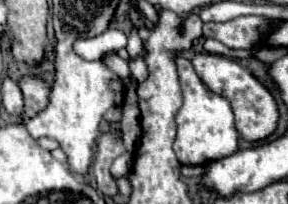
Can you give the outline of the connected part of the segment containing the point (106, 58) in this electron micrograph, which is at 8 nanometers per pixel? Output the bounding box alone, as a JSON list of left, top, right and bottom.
[101,53,131,83]

